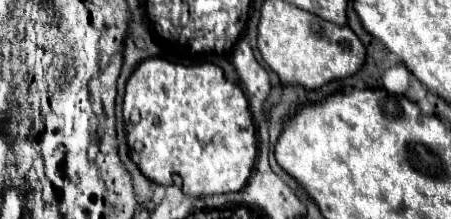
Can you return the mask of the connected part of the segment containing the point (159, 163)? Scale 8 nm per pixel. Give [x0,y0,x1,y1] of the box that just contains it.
[123,58,257,196]

